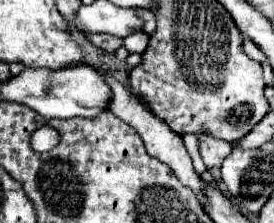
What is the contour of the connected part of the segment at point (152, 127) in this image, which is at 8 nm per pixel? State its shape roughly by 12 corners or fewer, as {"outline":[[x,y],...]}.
{"outline":[[108,73],[112,111],[140,133],[148,153],[204,201],[206,183],[162,119]]}

